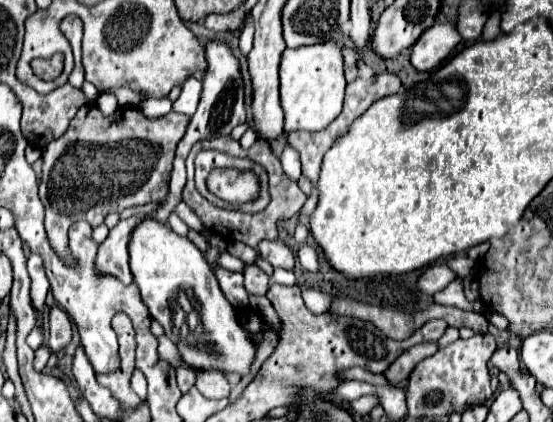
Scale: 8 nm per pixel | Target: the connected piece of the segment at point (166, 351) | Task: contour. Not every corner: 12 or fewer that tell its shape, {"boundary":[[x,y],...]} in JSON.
{"boundary":[[158,338],[158,354],[174,368],[182,364],[176,346]]}

